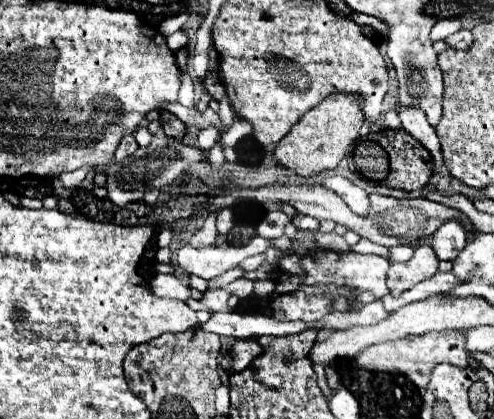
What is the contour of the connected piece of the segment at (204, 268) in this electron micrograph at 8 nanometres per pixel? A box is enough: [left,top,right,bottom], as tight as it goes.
[177,237,271,281]

